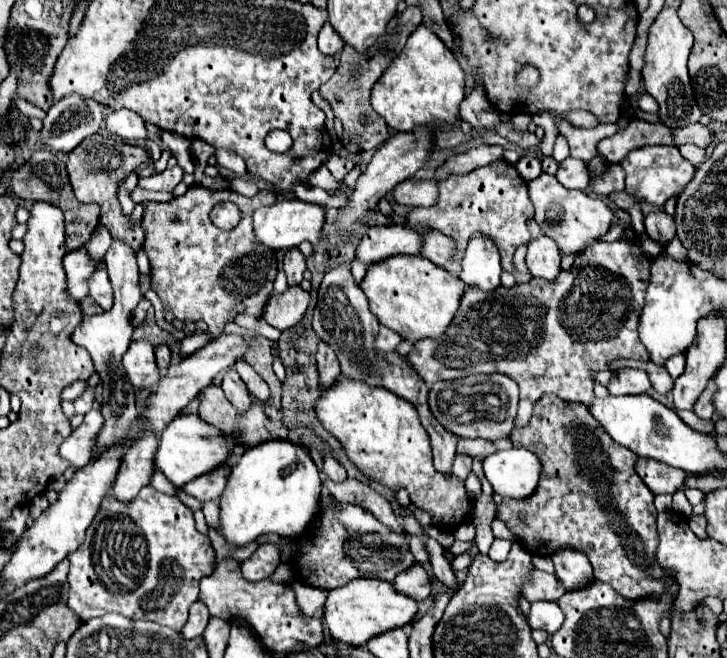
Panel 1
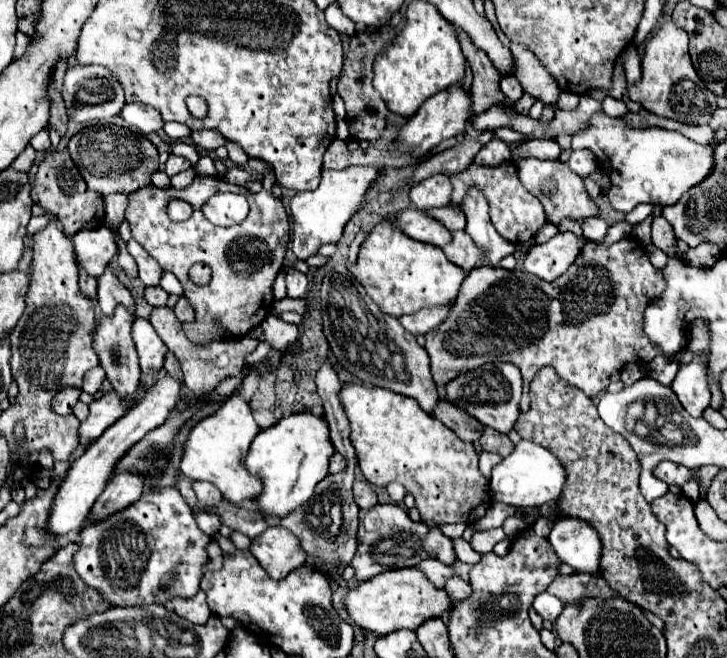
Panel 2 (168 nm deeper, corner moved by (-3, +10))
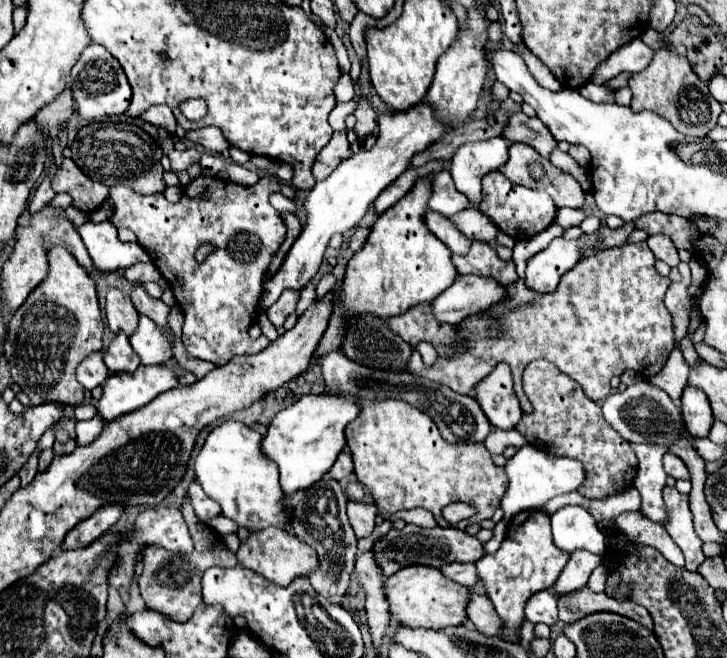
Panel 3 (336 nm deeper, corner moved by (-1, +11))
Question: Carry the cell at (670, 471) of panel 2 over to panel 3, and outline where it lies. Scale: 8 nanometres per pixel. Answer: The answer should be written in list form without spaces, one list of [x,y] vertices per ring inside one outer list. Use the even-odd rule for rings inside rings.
[[[667,452],[663,456],[663,468],[669,476],[673,476],[675,480],[689,480],[689,472],[685,468],[685,464],[673,454],[673,452]]]

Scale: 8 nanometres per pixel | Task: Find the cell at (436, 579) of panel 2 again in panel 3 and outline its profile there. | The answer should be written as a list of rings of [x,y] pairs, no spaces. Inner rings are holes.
[[[445,564],[441,568],[443,576],[449,580],[455,580],[461,586],[471,588],[477,582],[477,572],[475,572],[475,564]]]

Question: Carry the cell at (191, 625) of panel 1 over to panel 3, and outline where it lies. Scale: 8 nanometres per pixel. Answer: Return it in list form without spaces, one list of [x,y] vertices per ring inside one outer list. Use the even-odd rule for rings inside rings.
[[[183,502],[183,518],[195,542],[195,552],[191,556],[179,556],[175,552],[163,552],[163,548],[147,548],[147,552],[143,552],[143,572],[139,576],[139,588],[147,608],[155,608],[157,612],[163,612],[165,616],[179,622],[191,620],[195,608],[203,602],[201,596],[203,572],[211,566],[233,566],[237,562],[235,554],[223,544],[221,536],[195,516],[189,502]]]

